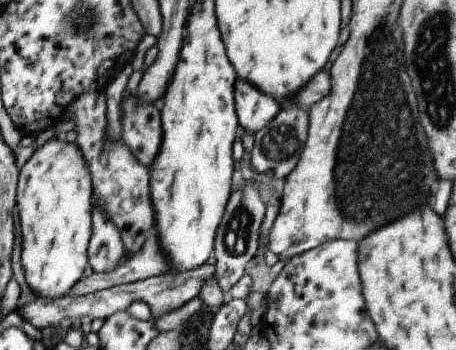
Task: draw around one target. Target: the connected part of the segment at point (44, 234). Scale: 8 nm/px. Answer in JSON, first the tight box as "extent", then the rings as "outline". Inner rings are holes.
{"extent":[16,137,93,299],"outline":[[[52,137],[48,142],[43,145],[34,148],[34,150],[29,151],[29,153],[22,157],[19,162],[19,175],[17,178],[17,195],[16,204],[19,214],[18,220],[20,221],[21,230],[21,258],[22,266],[24,267],[26,282],[29,288],[38,297],[44,297],[45,299],[55,299],[61,296],[66,296],[69,294],[70,289],[83,277],[84,270],[86,270],[87,264],[87,246],[92,236],[93,231],[93,182],[91,177],[91,172],[84,158],[84,153],[80,151],[76,143],[66,143],[64,137]]]}

